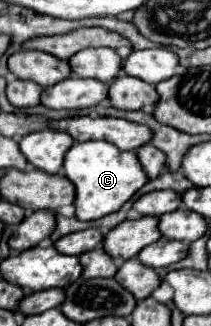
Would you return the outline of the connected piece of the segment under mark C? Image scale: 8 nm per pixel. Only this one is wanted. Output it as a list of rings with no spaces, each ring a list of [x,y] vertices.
[[[106,141],[74,143],[64,157],[66,177],[76,185],[76,217],[80,221],[96,221],[118,211],[148,181],[136,151],[120,151]]]

